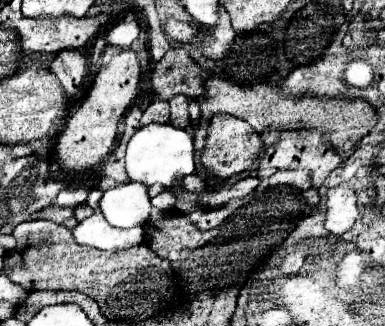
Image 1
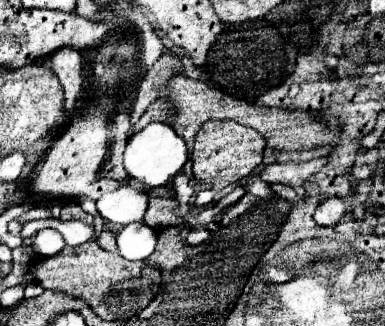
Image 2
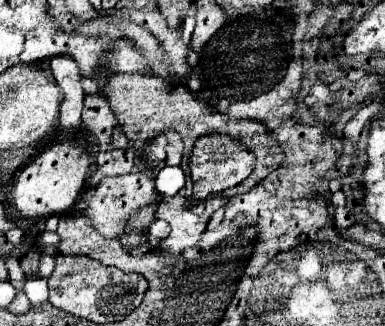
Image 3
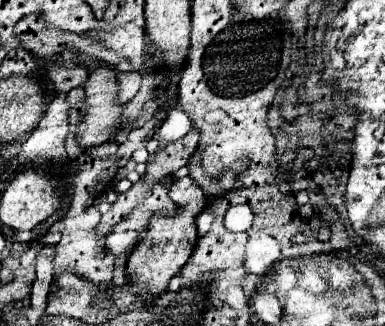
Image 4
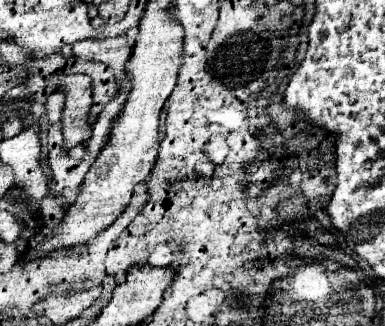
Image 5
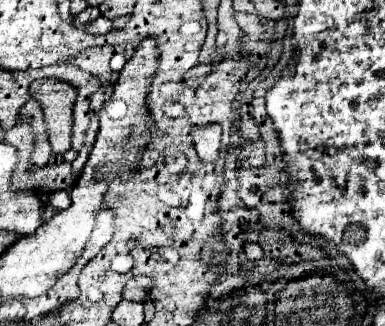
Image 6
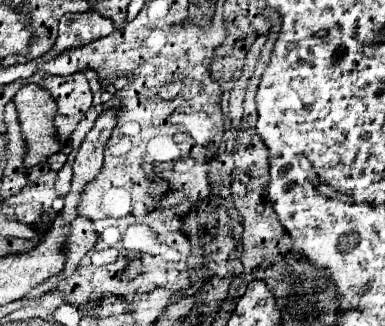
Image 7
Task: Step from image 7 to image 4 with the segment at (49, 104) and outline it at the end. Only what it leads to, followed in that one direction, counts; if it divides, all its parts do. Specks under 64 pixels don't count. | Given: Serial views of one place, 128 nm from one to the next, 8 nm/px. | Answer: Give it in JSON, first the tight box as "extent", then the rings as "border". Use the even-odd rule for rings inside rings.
{"extent":[76,66,120,148],"border":[[[100,66],[90,72],[88,84],[84,84],[84,102],[88,106],[76,124],[76,140],[84,148],[104,144],[120,120],[120,104],[116,102],[116,74],[112,68]]]}

